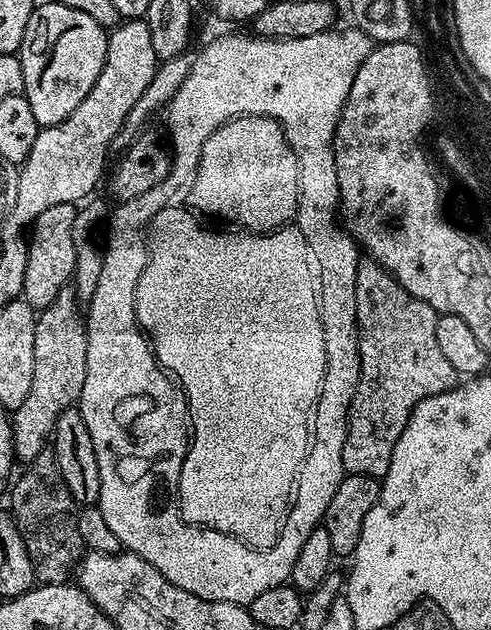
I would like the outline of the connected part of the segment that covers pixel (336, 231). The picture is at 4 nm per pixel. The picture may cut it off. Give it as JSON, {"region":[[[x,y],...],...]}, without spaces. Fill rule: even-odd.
{"region":[[[348,26],[344,32],[335,31],[313,34],[309,38],[284,40],[274,40],[272,36],[258,34],[219,36],[216,40],[209,41],[199,53],[194,53],[189,74],[185,74],[185,82],[181,82],[181,90],[173,94],[171,103],[165,109],[167,132],[171,135],[169,174],[165,174],[165,178],[161,178],[157,186],[145,190],[145,194],[114,205],[109,216],[109,227],[105,232],[107,249],[101,278],[97,281],[93,298],[85,308],[85,386],[81,386],[77,407],[81,418],[85,418],[85,426],[89,426],[89,438],[93,438],[93,450],[97,454],[97,470],[101,474],[101,494],[97,506],[101,514],[105,514],[106,524],[113,529],[113,534],[117,534],[120,545],[126,551],[137,554],[145,562],[149,562],[149,566],[157,569],[166,580],[173,582],[173,586],[181,586],[181,590],[189,590],[189,594],[197,594],[197,598],[249,606],[253,598],[257,598],[265,590],[273,590],[273,586],[288,583],[293,562],[297,562],[297,554],[301,554],[301,546],[305,546],[309,534],[313,534],[313,530],[322,525],[325,510],[329,502],[333,502],[333,494],[337,494],[337,486],[341,486],[345,475],[343,455],[347,414],[351,410],[361,370],[355,297],[361,248],[355,237],[337,219],[335,127],[353,86],[353,78],[361,62],[365,62],[370,54],[373,42],[354,26]],[[236,116],[273,118],[282,126],[289,146],[295,150],[299,163],[299,205],[295,211],[294,223],[300,234],[307,239],[307,250],[311,253],[313,268],[317,273],[319,318],[323,327],[327,359],[319,401],[316,402],[313,413],[313,431],[307,457],[299,467],[297,502],[290,505],[279,540],[266,550],[256,550],[244,541],[212,528],[187,524],[179,515],[179,479],[189,447],[187,399],[178,383],[159,367],[150,339],[135,320],[135,291],[147,261],[149,225],[159,211],[178,201],[175,199],[178,196],[180,199],[193,186],[205,138],[209,138],[213,130]]]}

